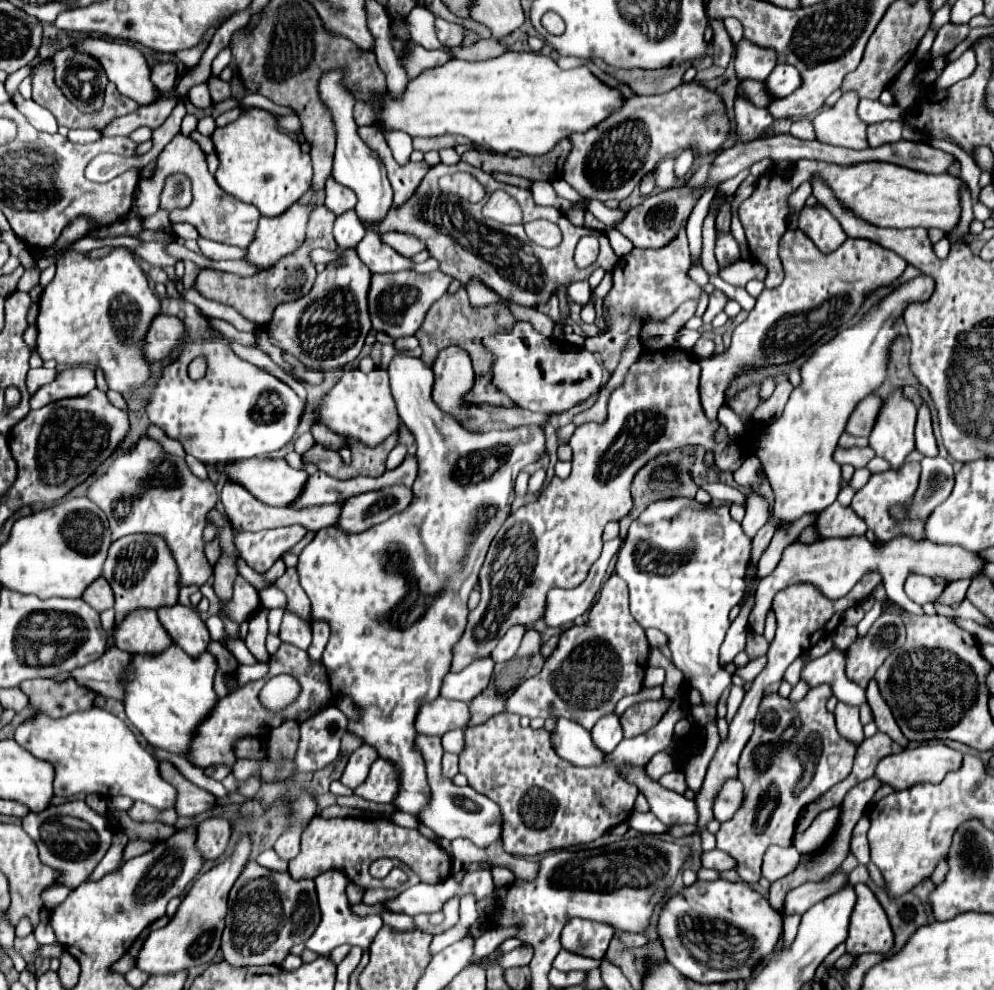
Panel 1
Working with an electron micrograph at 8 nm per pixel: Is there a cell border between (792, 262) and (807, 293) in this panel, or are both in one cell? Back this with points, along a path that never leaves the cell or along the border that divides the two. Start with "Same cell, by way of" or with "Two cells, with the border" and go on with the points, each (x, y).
Same cell, by way of (802, 277)

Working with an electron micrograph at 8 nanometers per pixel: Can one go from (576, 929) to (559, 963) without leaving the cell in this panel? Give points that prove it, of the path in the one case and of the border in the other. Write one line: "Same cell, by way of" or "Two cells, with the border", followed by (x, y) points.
Two cells, with the border (562, 948), (566, 949), (568, 952), (576, 953), (577, 955), (583, 956), (584, 958), (602, 960)

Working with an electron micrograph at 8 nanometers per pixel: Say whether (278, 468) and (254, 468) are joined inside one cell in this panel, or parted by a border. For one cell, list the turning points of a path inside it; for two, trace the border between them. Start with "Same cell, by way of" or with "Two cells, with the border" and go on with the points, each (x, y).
Same cell, by way of (266, 468)

